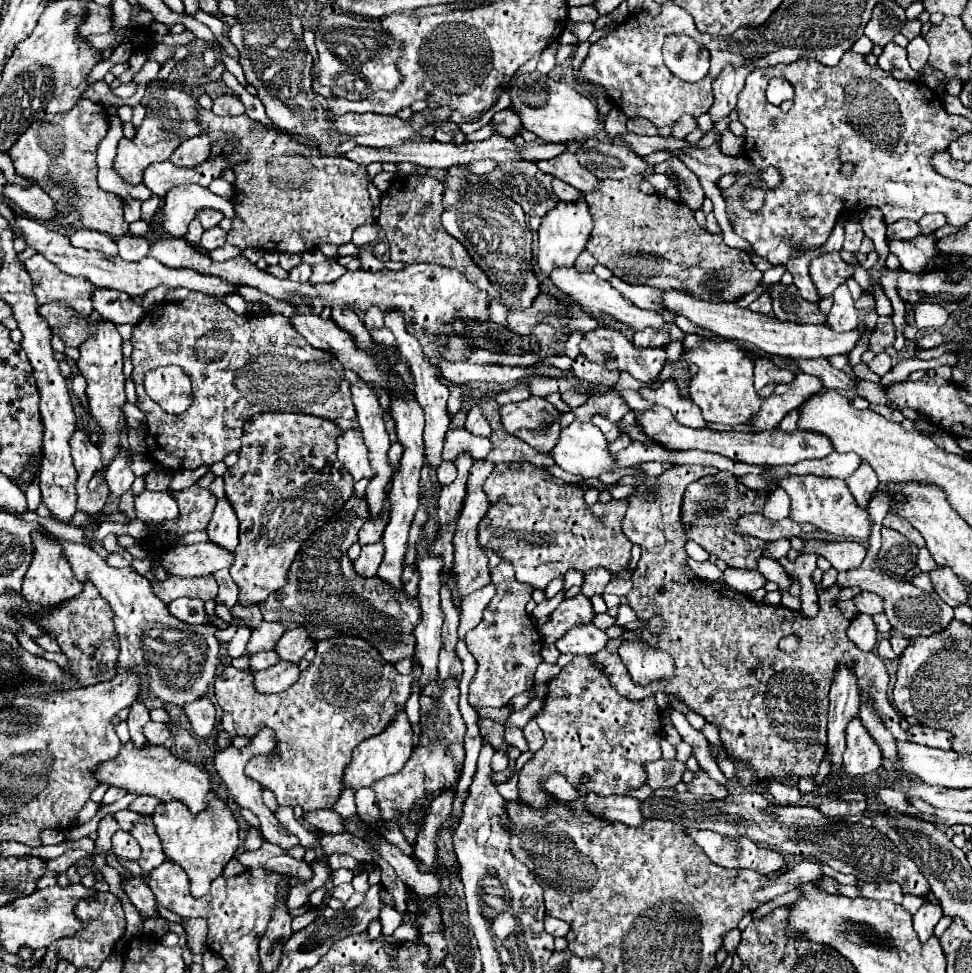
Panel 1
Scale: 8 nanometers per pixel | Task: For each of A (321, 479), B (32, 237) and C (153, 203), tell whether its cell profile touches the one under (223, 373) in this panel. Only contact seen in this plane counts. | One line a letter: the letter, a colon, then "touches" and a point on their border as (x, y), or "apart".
A: touches (279, 412)
B: touches (207, 294)
C: apart

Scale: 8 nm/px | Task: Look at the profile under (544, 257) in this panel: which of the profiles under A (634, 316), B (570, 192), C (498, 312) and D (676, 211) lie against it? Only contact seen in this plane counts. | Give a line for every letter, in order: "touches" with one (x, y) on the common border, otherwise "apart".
A: touches (560, 266)
B: touches (570, 201)
C: apart
D: touches (592, 220)

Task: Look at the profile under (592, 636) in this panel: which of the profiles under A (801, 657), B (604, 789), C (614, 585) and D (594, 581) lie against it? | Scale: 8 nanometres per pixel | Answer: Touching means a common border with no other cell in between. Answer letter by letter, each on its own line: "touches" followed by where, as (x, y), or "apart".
A: touches (599, 651)
B: touches (583, 654)
C: apart
D: apart

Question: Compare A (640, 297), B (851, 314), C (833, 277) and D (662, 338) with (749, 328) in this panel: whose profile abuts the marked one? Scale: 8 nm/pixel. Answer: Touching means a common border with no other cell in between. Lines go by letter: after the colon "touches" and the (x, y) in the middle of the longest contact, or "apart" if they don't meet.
A: touches (666, 306)
B: touches (841, 331)
C: apart
D: apart

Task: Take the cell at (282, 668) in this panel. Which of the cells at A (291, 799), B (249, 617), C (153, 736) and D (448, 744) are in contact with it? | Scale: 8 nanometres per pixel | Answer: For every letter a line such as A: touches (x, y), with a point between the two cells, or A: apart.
A: touches (272, 693)
B: apart
C: apart
D: apart

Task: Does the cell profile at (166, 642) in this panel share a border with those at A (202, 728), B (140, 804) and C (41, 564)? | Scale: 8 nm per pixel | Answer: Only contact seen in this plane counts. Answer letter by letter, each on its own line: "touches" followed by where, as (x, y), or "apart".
A: touches (193, 701)
B: apart
C: touches (69, 563)

